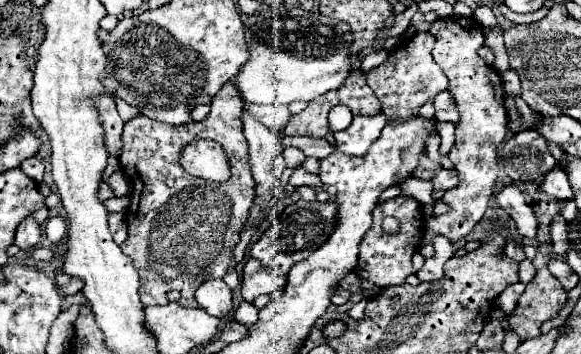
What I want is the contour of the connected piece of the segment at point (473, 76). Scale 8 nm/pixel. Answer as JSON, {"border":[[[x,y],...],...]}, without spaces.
{"border":[[[448,16],[440,18],[430,26],[430,32],[436,36],[436,46],[432,50],[436,64],[448,78],[448,92],[454,98],[454,104],[460,112],[460,120],[456,124],[456,142],[450,150],[450,160],[454,168],[460,172],[460,184],[448,190],[440,202],[448,206],[448,214],[426,220],[424,242],[430,242],[434,234],[444,234],[450,242],[462,240],[474,228],[474,224],[484,216],[488,208],[488,198],[494,192],[498,162],[496,148],[506,138],[508,132],[508,114],[504,108],[504,90],[500,74],[484,64],[478,56],[478,48],[484,44],[482,26],[474,18]]]}

